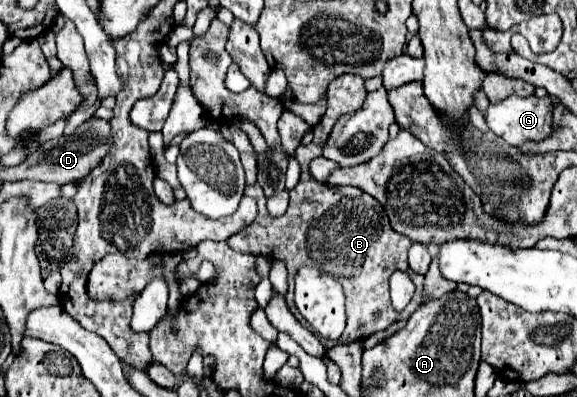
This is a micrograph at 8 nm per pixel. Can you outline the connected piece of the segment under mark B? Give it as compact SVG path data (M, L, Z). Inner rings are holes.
M342 75L334 79L328 87L328 109L320 123L314 127L314 139L308 145L302 145L296 149L296 159L302 167L302 175L298 185L290 191L290 205L288 211L282 217L272 217L266 211L264 203L264 191L256 183L256 151L248 141L248 135L240 131L234 123L222 125L222 135L226 141L230 141L242 159L244 171L246 171L246 191L244 195L254 197L258 203L258 217L250 227L244 227L238 231L238 235L232 235L228 239L228 245L234 251L246 251L252 255L264 255L272 261L284 261L288 269L288 291L286 301L289 309L302 324L309 328L308 322L300 315L294 304L294 277L296 271L304 265L318 267L320 271L334 273L334 279L340 279L340 285L346 291L346 315L348 325L344 329L344 337L340 337L340 343L352 343L370 337L376 331L384 331L388 325L400 320L407 321L416 311L416 307L422 301L424 287L424 275L415 274L409 270L411 278L416 285L416 291L408 307L404 311L394 311L388 295L388 279L394 271L406 271L408 269L408 249L412 241L400 233L396 233L390 227L390 221L382 209L382 205L366 195L364 191L358 191L356 187L328 187L320 181L314 181L314 177L308 173L308 163L312 159L320 157L322 145L326 141L328 131L336 123L336 119L342 113L356 111L362 107L366 99L364 81L356 75ZM256 183L256 185L254 185Z

